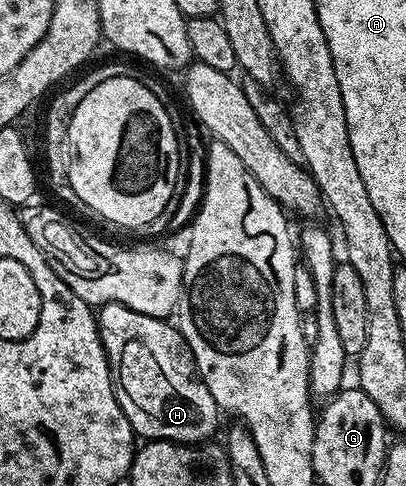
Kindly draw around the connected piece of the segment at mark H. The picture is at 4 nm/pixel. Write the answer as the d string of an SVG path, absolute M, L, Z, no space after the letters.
M107 302L98 307L99 339L104 344L115 338L119 346L117 393L131 429L143 440L199 444L211 440L219 426L221 411L209 388L195 369L195 357L178 325L145 316L125 308L125 304Z

